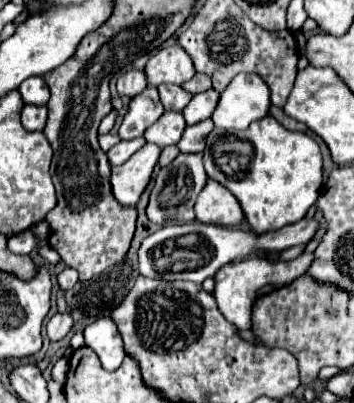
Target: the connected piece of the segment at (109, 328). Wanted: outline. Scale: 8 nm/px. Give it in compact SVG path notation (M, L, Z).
M108 317L90 323L84 329L84 337L86 337L86 345L96 351L96 355L100 357L102 365L108 371L118 369L126 351L122 349L122 337L118 337L116 325Z

